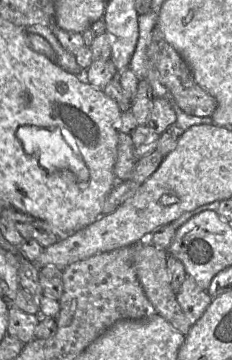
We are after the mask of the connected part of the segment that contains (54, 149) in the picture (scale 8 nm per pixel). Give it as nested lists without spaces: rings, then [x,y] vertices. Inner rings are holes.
[[[22,126],[17,136],[23,142],[25,149],[34,147],[37,151],[39,165],[48,172],[69,169],[80,178],[87,181],[88,168],[82,160],[75,142],[59,130],[43,127]]]

